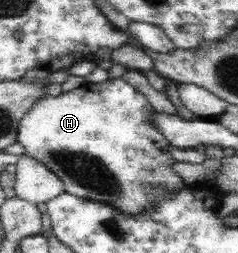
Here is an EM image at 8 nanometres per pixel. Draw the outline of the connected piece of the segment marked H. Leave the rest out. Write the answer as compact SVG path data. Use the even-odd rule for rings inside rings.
M124 79L85 84L58 96L45 95L35 100L19 120L16 142L23 147L23 154L34 157L62 180L65 192L80 199L108 203L125 215L137 215L145 208L157 206L167 191L178 191L184 184L181 177L169 169L173 157L161 148L170 142L154 128L153 112L146 97Z

